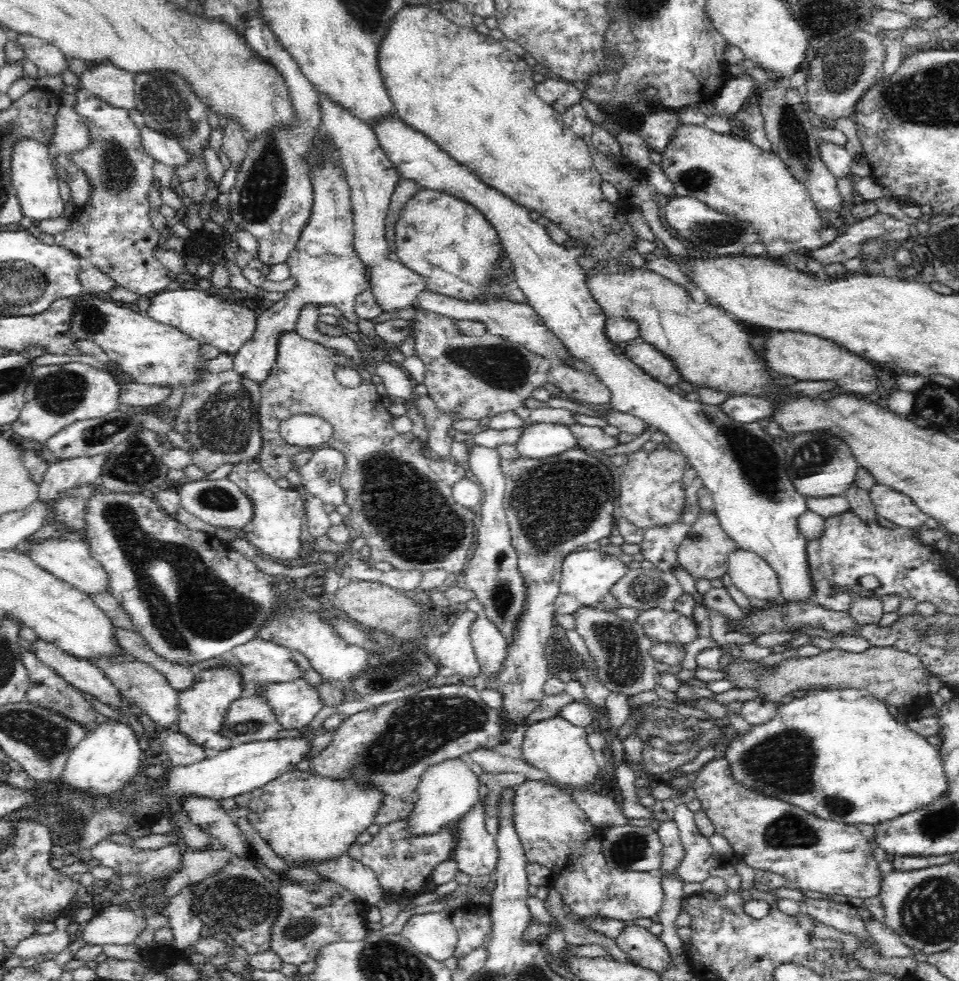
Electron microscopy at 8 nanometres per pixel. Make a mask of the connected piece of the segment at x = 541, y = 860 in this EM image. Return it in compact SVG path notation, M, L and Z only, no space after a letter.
M525 781L514 788L509 800L512 826L516 831L527 864L540 864L551 870L550 886L556 887L562 901L574 914L584 916L602 915L616 920L630 922L640 918L652 918L662 907L665 891L660 875L651 871L616 871L610 868L600 854L601 830L594 828L584 811L567 794L562 794L552 784Z

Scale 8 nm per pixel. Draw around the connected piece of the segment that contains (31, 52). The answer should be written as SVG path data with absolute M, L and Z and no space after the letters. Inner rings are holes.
M18 33L15 42L18 42L25 58L41 68L44 74L50 76L61 75L67 70L65 54L49 42L36 36L20 33Z

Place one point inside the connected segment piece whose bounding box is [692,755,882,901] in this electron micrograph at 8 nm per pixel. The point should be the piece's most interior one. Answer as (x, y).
(828, 859)

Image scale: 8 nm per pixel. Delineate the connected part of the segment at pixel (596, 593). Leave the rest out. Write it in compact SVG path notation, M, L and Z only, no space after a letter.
M594 546L594 548L585 547L581 550L570 552L562 562L559 594L571 596L580 605L598 610L617 608L617 604L613 602L613 598L607 592L610 585L628 570L629 566L626 563L622 563L616 556L603 553L598 546Z

